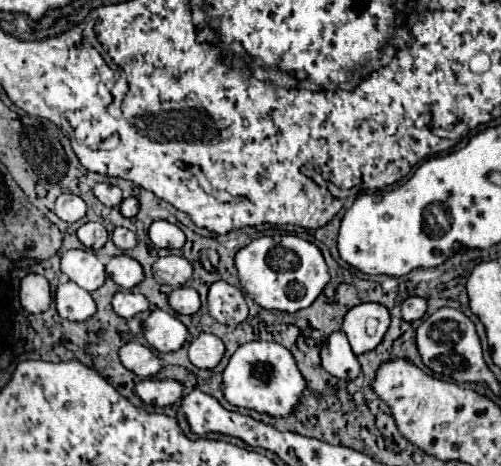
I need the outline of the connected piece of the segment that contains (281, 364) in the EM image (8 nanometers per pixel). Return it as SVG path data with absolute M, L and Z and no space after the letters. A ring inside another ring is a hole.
M252 341L244 343L236 349L236 353L230 357L224 373L222 373L222 393L226 401L240 409L254 409L258 413L266 413L270 417L288 417L296 407L300 405L300 395L304 395L304 375L300 375L300 369L292 357L292 353L282 347L280 343L270 341ZM260 365L270 367L270 377L266 369Z

